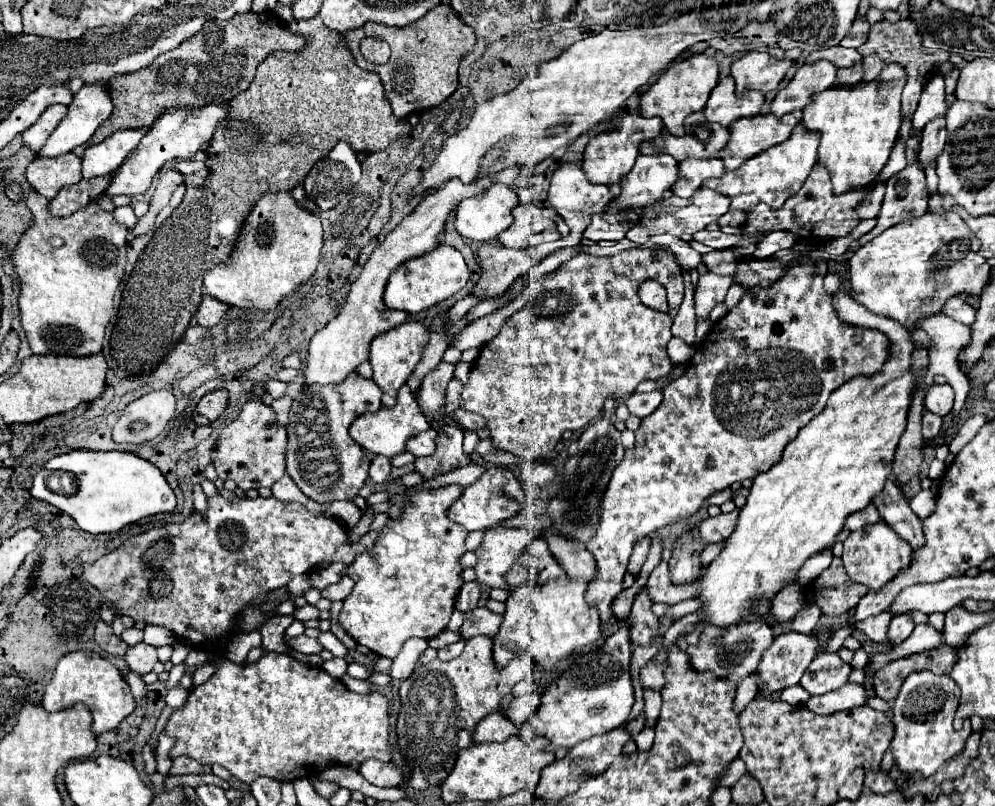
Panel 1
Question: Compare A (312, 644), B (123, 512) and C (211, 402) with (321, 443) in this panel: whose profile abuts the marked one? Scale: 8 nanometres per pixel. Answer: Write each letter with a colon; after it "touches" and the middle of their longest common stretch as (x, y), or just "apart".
A: apart
B: apart
C: apart

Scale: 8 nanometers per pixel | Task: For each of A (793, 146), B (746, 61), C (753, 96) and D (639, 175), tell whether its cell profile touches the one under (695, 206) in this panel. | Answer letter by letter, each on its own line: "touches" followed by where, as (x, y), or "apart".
A: touches (719, 193)
B: apart
C: apart
D: touches (654, 203)

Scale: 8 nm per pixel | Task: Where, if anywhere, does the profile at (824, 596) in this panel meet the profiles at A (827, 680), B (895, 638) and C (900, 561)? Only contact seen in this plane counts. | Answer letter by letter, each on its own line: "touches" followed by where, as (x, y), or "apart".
A: apart
B: apart
C: touches (850, 576)

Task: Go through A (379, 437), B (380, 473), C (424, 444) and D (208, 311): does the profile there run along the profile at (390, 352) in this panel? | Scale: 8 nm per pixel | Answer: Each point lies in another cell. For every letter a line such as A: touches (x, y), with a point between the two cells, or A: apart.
A: touches (396, 399)
B: apart
C: apart
D: apart

